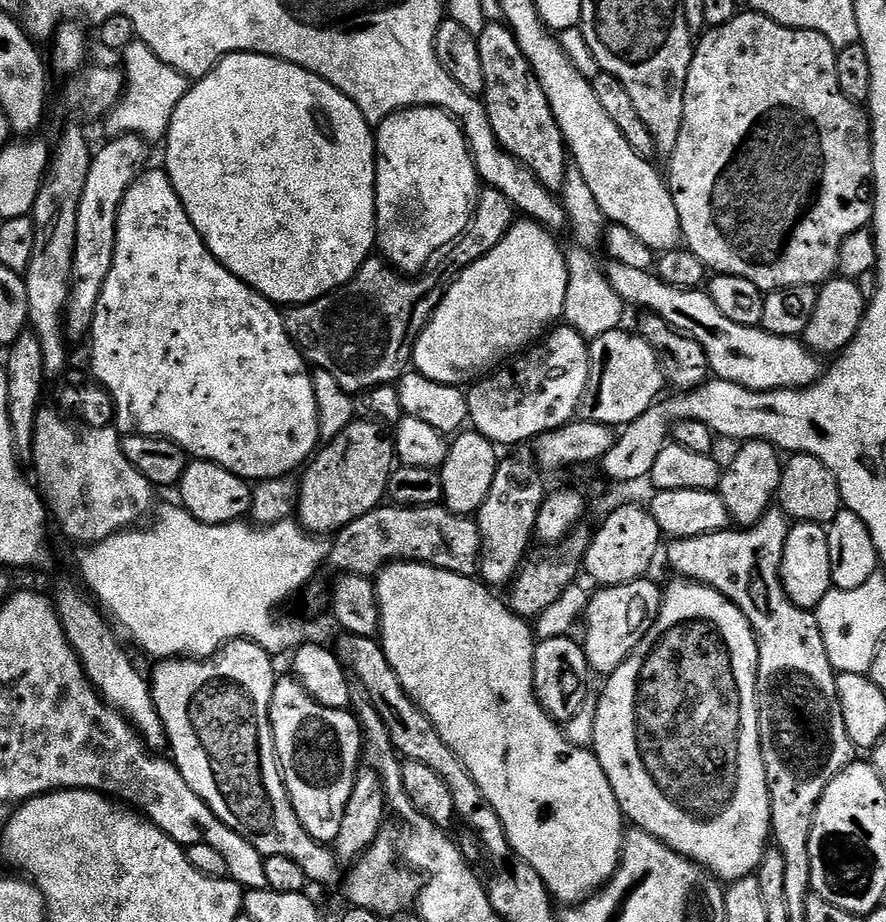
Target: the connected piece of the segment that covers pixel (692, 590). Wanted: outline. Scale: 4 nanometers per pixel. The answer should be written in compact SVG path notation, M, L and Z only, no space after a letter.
M683 578L673 579L669 588L663 589L664 601L660 607L654 626L642 638L642 642L624 659L624 663L607 677L608 689L600 700L600 710L596 714L594 740L591 746L598 762L602 762L602 770L606 770L606 778L610 778L610 786L616 795L616 801L625 817L632 820L639 831L658 838L670 850L682 854L721 882L741 880L753 875L759 869L764 853L770 847L772 834L772 803L768 793L766 766L760 749L760 695L756 692L756 671L760 665L760 651L756 645L756 636L752 633L750 622L722 594L705 584L693 584Z

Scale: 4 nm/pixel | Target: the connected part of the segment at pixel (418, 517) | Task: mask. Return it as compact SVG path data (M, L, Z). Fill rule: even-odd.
M443 506L375 508L370 514L362 514L362 518L341 528L330 544L330 564L340 574L369 578L397 562L429 564L459 576L475 577L480 571L481 561L479 523L472 516L459 516Z

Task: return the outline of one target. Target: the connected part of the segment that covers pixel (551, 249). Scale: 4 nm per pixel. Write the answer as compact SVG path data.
M520 218L513 223L511 230L504 235L502 242L490 250L490 254L483 256L478 262L474 262L470 267L463 269L456 281L447 285L446 291L440 304L434 310L434 314L428 320L428 324L422 330L422 334L416 340L416 349L412 351L412 364L415 371L421 372L426 378L434 382L443 384L454 384L457 386L468 386L473 382L489 375L493 370L501 367L505 362L511 361L517 354L523 353L529 346L535 345L563 317L564 303L566 302L568 257L565 249L560 249L560 244L555 235L547 228L542 227L534 220Z

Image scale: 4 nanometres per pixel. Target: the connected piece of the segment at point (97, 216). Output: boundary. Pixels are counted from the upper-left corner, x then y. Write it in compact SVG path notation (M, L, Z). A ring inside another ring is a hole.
M118 136L107 141L104 149L97 151L92 158L90 174L86 174L86 190L82 190L82 202L78 206L78 230L76 249L72 267L72 289L68 295L68 310L64 313L64 327L69 341L75 342L92 331L94 313L106 274L114 258L116 245L116 223L120 213L120 203L130 186L141 172L149 167L149 145L139 136Z

